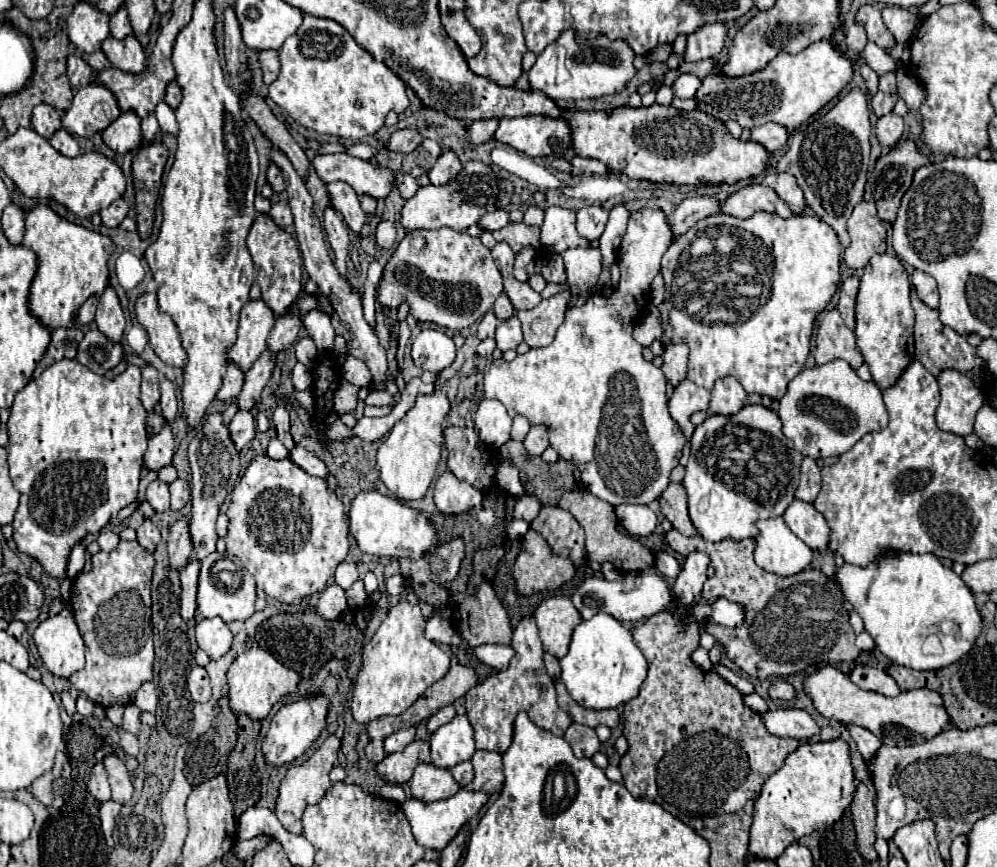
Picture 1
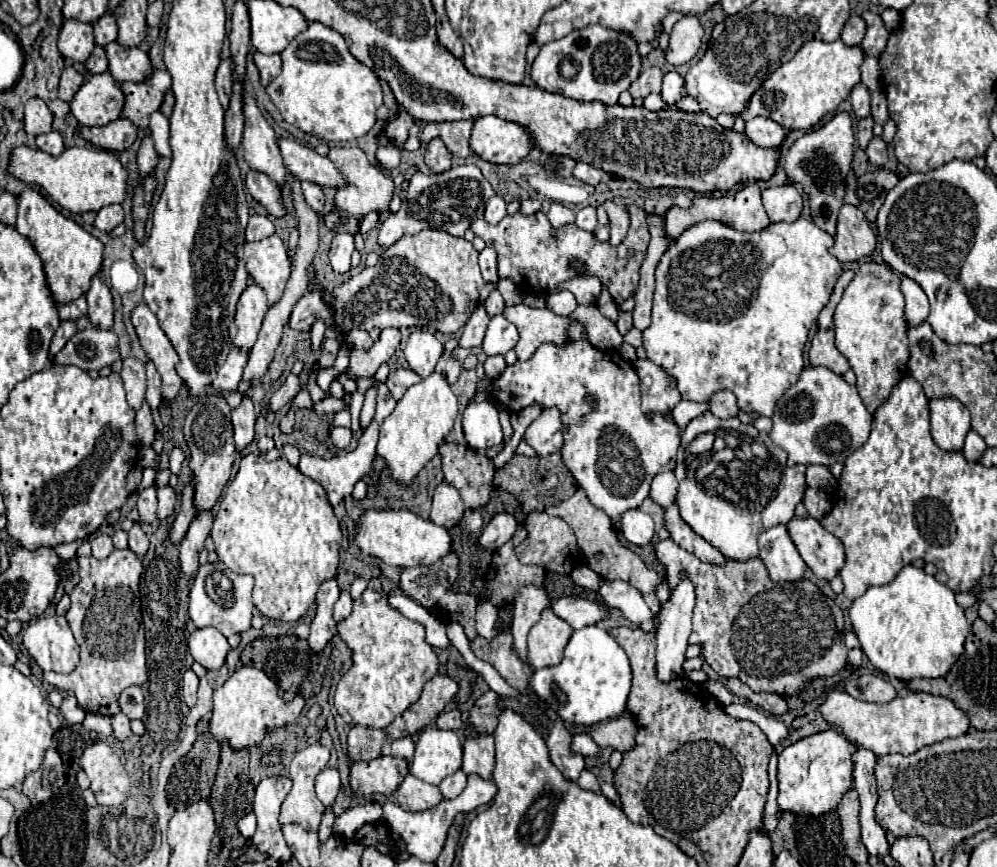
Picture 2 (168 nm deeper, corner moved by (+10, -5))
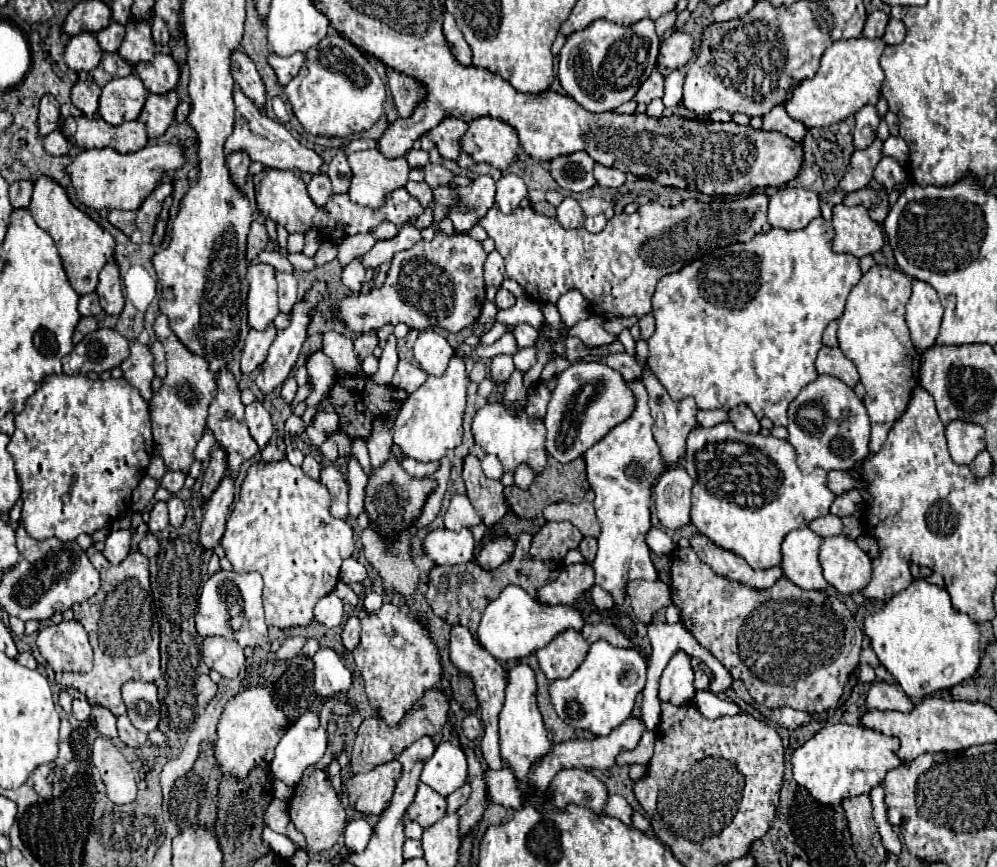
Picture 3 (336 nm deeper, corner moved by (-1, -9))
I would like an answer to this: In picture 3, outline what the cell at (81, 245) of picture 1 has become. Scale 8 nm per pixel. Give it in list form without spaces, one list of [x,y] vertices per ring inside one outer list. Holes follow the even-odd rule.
[[[40,176],[40,180],[34,182],[34,194],[32,194],[32,202],[28,210],[32,212],[34,222],[42,230],[46,230],[56,242],[56,248],[60,252],[60,258],[62,258],[62,264],[64,264],[64,270],[72,288],[80,296],[94,292],[100,270],[114,256],[114,238],[110,236],[110,232],[102,230],[98,222],[94,222],[88,214],[78,210],[70,202],[66,188],[62,188],[48,176]]]

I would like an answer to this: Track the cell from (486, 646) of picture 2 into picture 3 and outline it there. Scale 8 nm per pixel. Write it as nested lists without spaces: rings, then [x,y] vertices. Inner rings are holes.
[[[528,656],[528,658],[522,658],[518,662],[524,662],[524,664],[530,664],[532,670],[536,672],[536,680],[538,680],[538,708],[544,716],[544,726],[548,730],[548,738],[552,744],[560,744],[560,742],[566,742],[566,740],[576,740],[576,738],[582,738],[582,732],[570,728],[568,724],[564,724],[564,720],[560,720],[550,704],[550,696],[548,696],[548,680],[544,680],[544,672],[540,672],[538,668],[538,660],[536,656]]]

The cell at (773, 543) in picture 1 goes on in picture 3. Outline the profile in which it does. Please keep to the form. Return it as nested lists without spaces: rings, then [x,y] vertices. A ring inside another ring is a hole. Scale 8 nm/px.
[[[810,528],[792,530],[782,542],[782,570],[784,576],[804,590],[824,590],[828,582],[822,576],[822,566],[818,560],[818,550],[822,536]]]

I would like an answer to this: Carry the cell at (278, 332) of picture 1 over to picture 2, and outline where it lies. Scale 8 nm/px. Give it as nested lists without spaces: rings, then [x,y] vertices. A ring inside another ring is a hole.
[[[423,230],[413,236],[399,238],[389,246],[375,266],[351,276],[345,284],[331,290],[335,314],[331,316],[321,300],[321,292],[305,292],[295,304],[287,326],[293,330],[309,330],[317,316],[331,328],[337,324],[343,330],[377,328],[407,328],[423,326],[443,334],[453,334],[463,328],[479,306],[479,292],[485,286],[477,264],[477,250],[465,238],[455,238],[441,230]]]

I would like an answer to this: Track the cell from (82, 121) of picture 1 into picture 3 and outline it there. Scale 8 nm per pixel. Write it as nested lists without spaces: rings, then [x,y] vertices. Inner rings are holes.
[[[136,74],[126,78],[114,78],[102,90],[98,114],[112,126],[118,126],[126,120],[136,120],[146,102],[148,90]]]

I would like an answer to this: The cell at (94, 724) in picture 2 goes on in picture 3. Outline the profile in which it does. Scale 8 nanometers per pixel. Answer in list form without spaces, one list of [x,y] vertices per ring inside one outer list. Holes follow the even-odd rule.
[[[92,706],[92,722],[94,722],[94,728],[102,736],[112,738],[112,740],[118,738],[118,732],[116,732],[116,716],[110,710],[106,710],[104,706]]]

